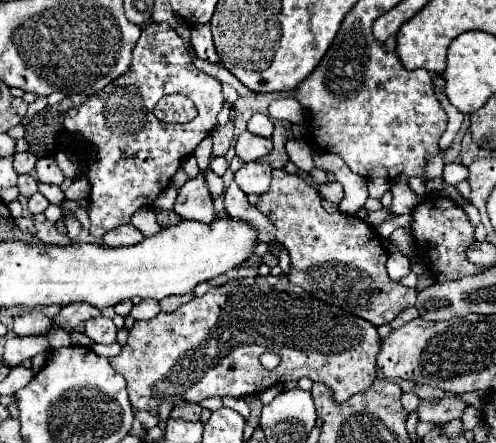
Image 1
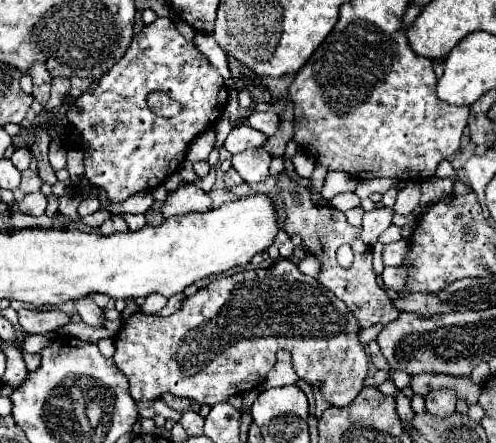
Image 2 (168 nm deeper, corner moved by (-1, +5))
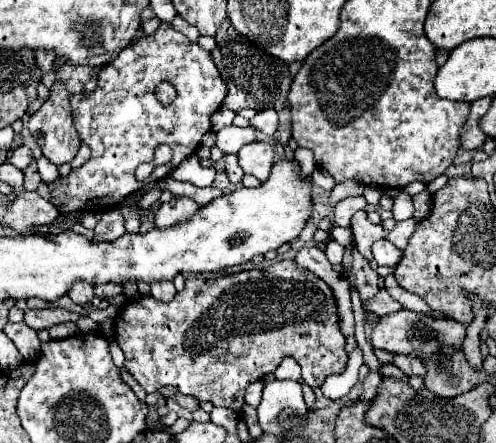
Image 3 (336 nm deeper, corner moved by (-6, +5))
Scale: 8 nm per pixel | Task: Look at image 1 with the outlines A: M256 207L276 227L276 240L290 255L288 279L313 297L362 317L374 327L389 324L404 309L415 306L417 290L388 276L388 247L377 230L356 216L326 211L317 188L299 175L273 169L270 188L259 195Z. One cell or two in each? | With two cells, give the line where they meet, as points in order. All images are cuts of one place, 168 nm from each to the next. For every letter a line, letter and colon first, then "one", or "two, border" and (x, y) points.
A: one

